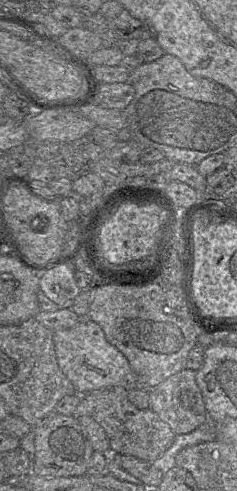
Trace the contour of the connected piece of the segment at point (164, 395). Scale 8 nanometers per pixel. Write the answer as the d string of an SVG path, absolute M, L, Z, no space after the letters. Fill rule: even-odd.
M182 369L171 375L154 388L145 389L149 392L150 409L166 422L174 434L190 433L201 425L207 424L209 416L204 404L201 389L196 381L196 371Z

